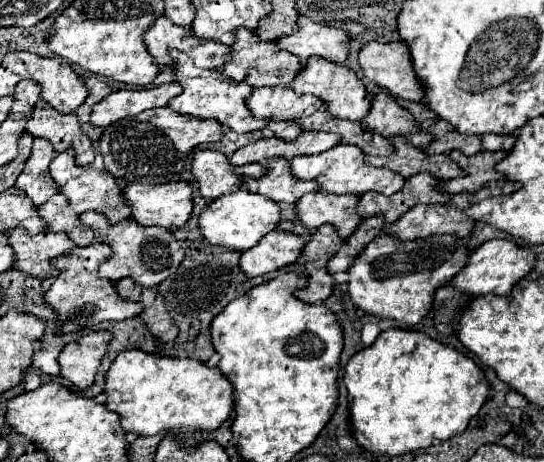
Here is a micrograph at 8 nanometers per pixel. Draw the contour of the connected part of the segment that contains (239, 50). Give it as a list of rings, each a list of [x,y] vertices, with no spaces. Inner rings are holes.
[[[245,27],[237,29],[237,39],[235,39],[235,43],[231,47],[233,47],[231,61],[225,65],[223,73],[227,77],[231,77],[233,81],[249,83],[251,87],[263,87],[263,85],[269,85],[271,81],[275,85],[285,87],[297,77],[297,71],[301,71],[301,67],[303,67],[303,61],[297,55],[281,51],[277,47],[277,43],[267,43],[261,37],[257,37],[255,31],[245,29]]]

